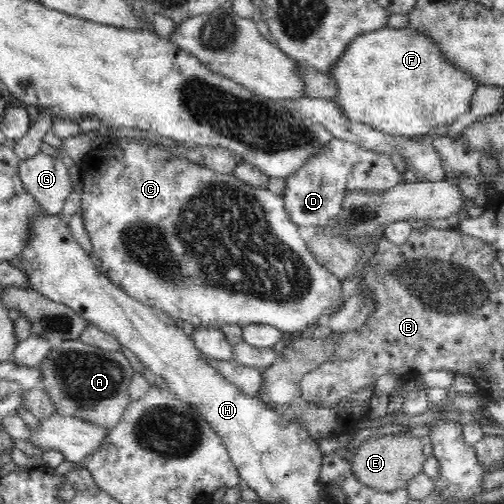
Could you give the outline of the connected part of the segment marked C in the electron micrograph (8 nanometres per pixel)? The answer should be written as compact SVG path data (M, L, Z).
M121 134L106 147L92 148L80 164L81 180L84 183L81 199L82 210L80 211L83 213L82 221L93 244L93 255L100 260L100 268L104 276L119 290L158 312L162 311L170 319L189 322L194 331L202 327L221 329L225 324L236 324L241 327L246 324L267 324L296 336L301 331L306 331L306 328L316 320L324 323L328 315L334 314L341 308L340 304L345 302L341 296L341 281L314 260L314 255L308 251L304 239L298 233L299 227L292 223L284 211L284 201L281 195L278 196L266 189L250 187L232 174L217 174L208 167L192 164L184 158L171 160L177 157L162 147L152 141L131 140Z

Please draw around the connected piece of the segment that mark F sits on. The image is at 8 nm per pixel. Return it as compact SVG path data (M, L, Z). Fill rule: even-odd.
M384 27L354 36L344 48L344 54L328 68L328 77L336 83L336 96L332 101L338 105L342 115L352 122L366 124L375 131L397 139L415 139L433 132L440 124L454 122L466 112L472 94L479 85L468 73L456 69L438 51L436 43L414 29L406 27L391 29Z

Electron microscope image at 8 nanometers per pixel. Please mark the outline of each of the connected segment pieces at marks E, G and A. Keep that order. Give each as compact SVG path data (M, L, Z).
M385 435L367 439L354 452L351 460L354 474L368 487L384 492L406 489L414 476L423 472L427 459L421 438L407 435Z
M38 152L36 156L19 164L19 176L28 192L36 199L36 204L48 216L54 218L61 215L66 198L73 192L68 168L57 158Z
M80 339L62 340L51 346L50 352L44 356L44 360L41 360L36 367L40 369L40 375L42 375L42 380L40 380L42 381L42 389L50 395L59 415L82 419L99 428L110 430L116 427L124 408L131 401L129 384L135 371L130 360L126 359L121 351L104 350L86 344Z

